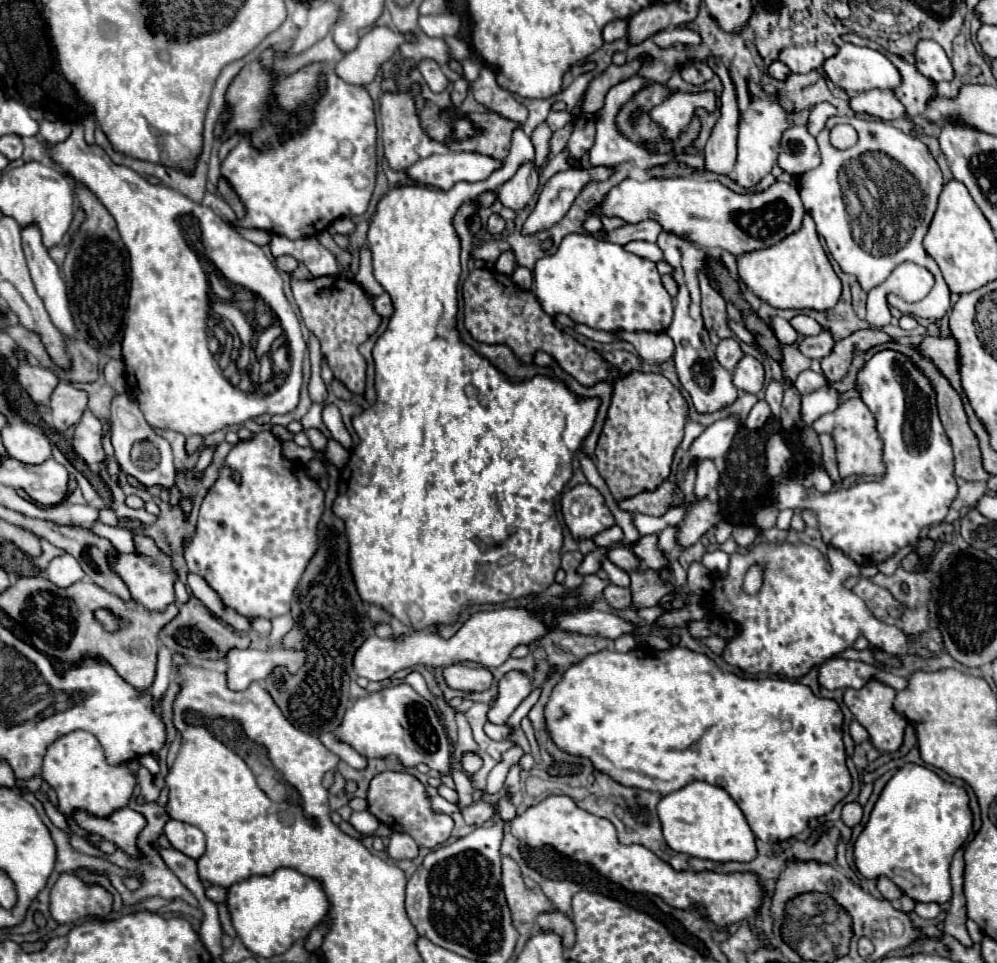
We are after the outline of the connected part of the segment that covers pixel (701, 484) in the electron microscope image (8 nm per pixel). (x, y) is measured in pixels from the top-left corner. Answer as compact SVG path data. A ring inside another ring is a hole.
M701 460L697 466L697 482L695 482L695 498L705 498L711 486L717 486L719 472L713 460Z

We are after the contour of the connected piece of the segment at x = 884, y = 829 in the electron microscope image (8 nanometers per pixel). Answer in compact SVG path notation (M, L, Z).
M905 764L885 784L879 800L873 806L869 822L855 840L853 846L855 866L867 880L875 880L879 876L889 878L905 896L913 898L915 902L945 904L951 900L951 880L949 880L951 858L955 850L965 844L971 828L973 828L973 814L969 810L969 796L965 788L941 780L935 772L931 772L925 766Z

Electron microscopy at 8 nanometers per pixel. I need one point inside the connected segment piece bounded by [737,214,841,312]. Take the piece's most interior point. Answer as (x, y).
(796, 273)

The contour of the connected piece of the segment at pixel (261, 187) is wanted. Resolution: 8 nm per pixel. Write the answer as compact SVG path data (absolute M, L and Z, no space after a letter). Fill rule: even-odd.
M315 62L309 66L303 66L293 76L287 76L285 80L279 80L275 88L275 96L281 108L295 114L297 106L311 98L315 92L315 76L319 72L327 74L327 92L315 106L315 120L313 124L293 138L285 140L279 146L271 146L265 152L257 152L251 148L249 138L241 138L239 144L229 152L229 156L221 164L221 174L231 182L233 190L237 192L239 200L245 206L245 216L241 220L233 220L231 226L241 228L259 228L271 234L287 236L289 240L305 238L305 236L317 236L323 232L333 220L341 216L359 216L367 210L367 204L371 200L373 188L375 188L375 172L377 172L377 158L375 158L375 140L377 140L377 128L375 128L375 114L373 114L373 100L369 92L363 86L351 86L343 80L337 80L335 72L327 70L325 62ZM349 140L349 156L343 154L341 144ZM363 176L369 184L359 186L355 184L355 178Z

